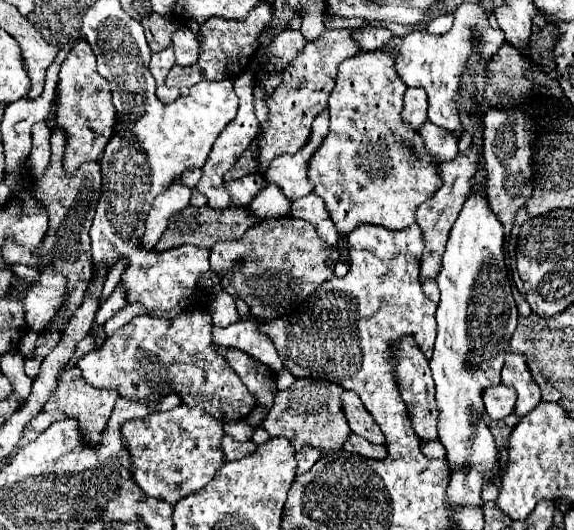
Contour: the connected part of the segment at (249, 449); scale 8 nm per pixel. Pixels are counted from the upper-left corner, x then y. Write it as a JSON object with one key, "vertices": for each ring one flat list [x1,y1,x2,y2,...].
{"vertices":[[223,435,221,449,223,449,223,455,227,457,227,461,235,461,235,459,239,459,239,457,247,457,247,453,253,453,253,451,255,451,255,443,251,443,251,441,237,443,237,441,233,441,231,437]]}

